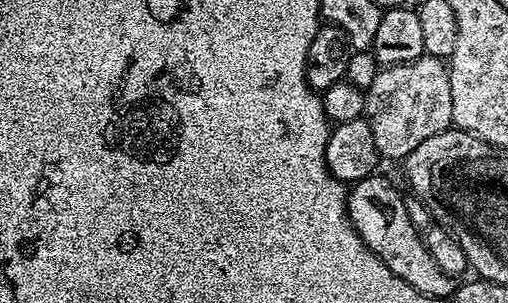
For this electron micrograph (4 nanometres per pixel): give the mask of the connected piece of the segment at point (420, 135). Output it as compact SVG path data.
M424 56L405 64L380 68L373 84L366 90L365 97L365 117L373 128L373 142L377 144L379 153L384 159L402 160L409 152L413 152L413 148L417 148L417 144L429 140L429 136L437 136L452 129L453 92L449 84L449 70L442 58Z

